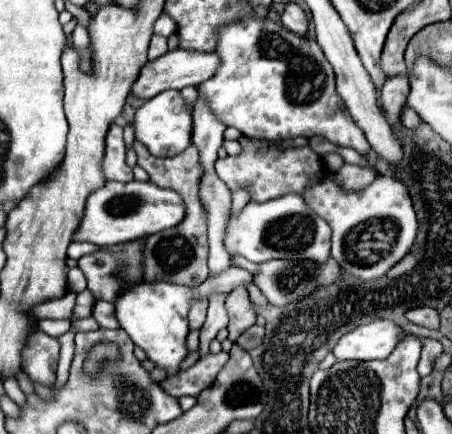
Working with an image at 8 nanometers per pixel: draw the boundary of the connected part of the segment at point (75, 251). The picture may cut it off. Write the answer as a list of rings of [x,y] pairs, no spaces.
[[[73,242],[73,244],[67,248],[67,256],[69,256],[69,258],[75,258],[75,260],[79,260],[81,256],[85,256],[85,254],[91,254],[91,252],[95,252],[95,250],[99,250],[99,246],[93,246],[93,244],[87,244],[87,242],[83,242],[83,244],[79,244],[79,242]]]

